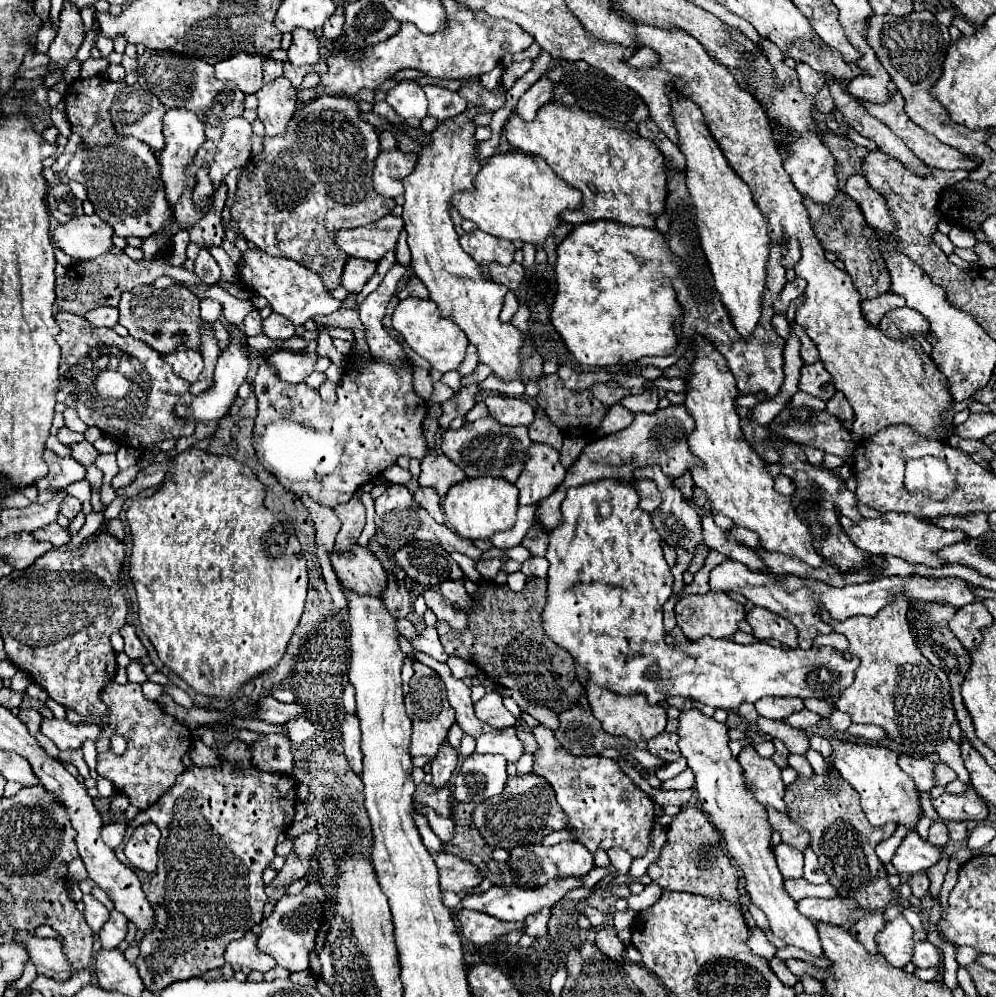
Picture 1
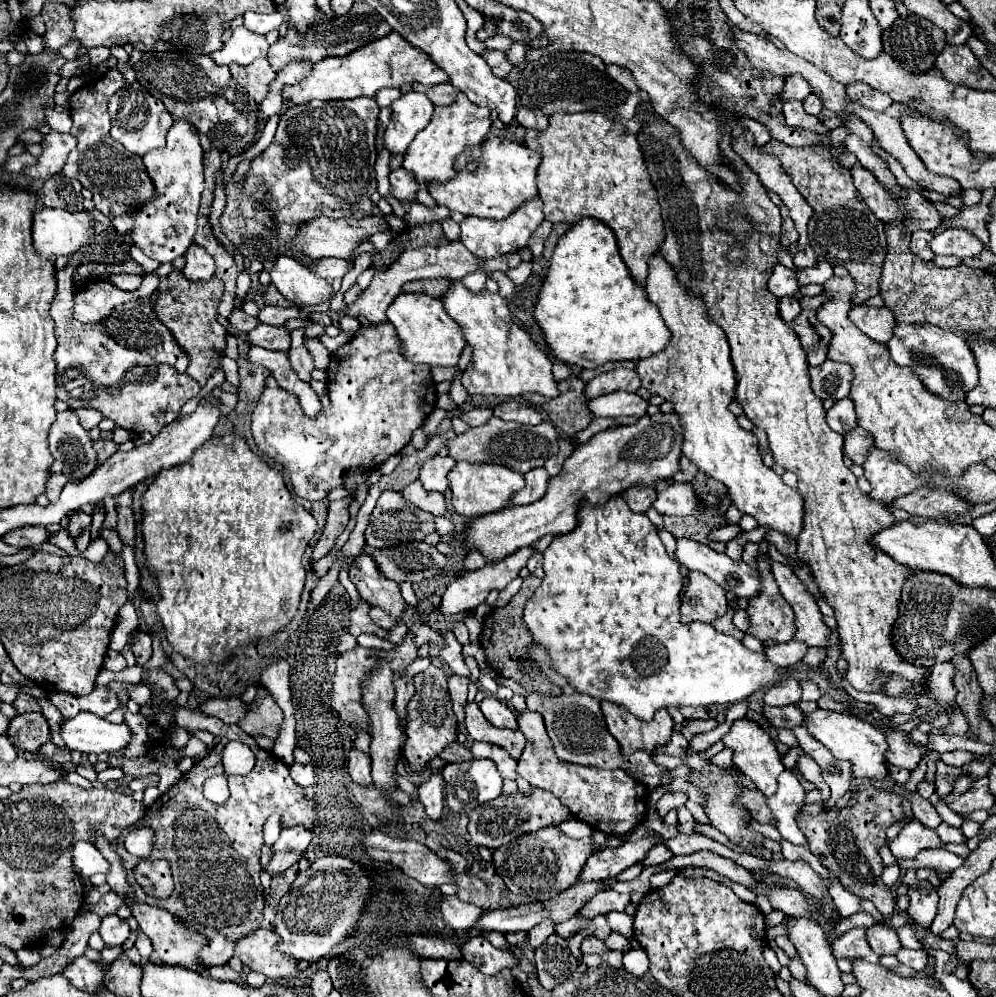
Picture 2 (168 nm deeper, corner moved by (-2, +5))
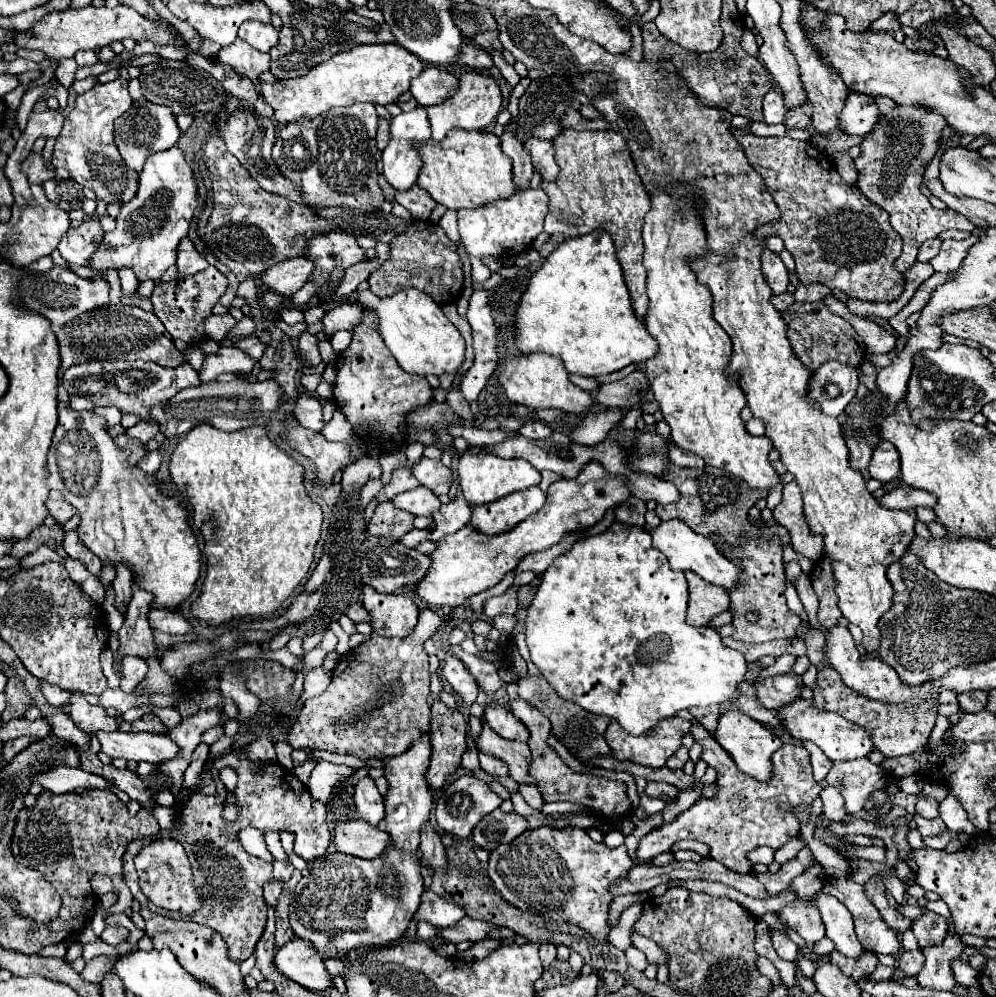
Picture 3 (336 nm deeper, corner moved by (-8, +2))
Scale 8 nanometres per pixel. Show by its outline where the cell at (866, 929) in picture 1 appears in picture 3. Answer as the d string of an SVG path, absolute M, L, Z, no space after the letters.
M832 951L830 961L832 961L834 965L838 965L840 971L842 971L848 979L852 979L852 981L864 979L864 977L870 975L870 973L876 969L876 965L878 965L876 955L870 953L870 951L866 951L866 955L864 955L862 959L846 959L846 955L842 955L840 951Z

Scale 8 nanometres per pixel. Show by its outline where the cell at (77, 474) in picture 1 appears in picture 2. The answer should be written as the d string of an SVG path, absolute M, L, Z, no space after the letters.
M52 474L50 478L48 478L48 482L46 482L46 496L48 496L48 500L52 502L52 500L56 500L56 496L60 494L60 490L62 490L62 486L68 482L68 476L66 474Z

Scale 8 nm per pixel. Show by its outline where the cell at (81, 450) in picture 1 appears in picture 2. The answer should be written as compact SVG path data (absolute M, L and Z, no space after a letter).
M98 440L98 442L94 442L94 450L98 454L98 464L102 464L118 450L118 446L112 440Z

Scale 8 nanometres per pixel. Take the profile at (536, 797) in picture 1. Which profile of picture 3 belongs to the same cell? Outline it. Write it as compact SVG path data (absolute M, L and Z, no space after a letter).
M502 809L492 811L478 823L474 829L474 843L486 851L492 851L494 847L502 843L510 843L514 837L518 837L522 831L526 831L526 819L518 813L504 813Z

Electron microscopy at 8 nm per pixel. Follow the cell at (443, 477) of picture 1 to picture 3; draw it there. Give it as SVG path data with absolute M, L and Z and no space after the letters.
M422 457L422 461L418 461L418 463L412 467L412 475L414 475L422 485L426 485L428 489L432 489L436 495L446 495L448 489L450 489L452 473L450 473L450 469L444 467L440 461Z

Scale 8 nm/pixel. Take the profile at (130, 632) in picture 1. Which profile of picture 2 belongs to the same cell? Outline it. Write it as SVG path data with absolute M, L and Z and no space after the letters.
M136 632L130 642L130 648L132 648L138 664L146 664L152 656L152 640L146 632Z

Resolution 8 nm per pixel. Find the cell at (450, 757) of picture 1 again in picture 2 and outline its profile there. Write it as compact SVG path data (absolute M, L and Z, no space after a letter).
M442 770L434 772L428 782L424 782L418 788L418 800L424 804L426 814L434 820L440 820L442 808L444 808L444 778Z

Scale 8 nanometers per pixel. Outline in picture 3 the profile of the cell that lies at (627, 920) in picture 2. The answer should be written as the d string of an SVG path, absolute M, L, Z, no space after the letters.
M632 933L632 945L638 947L648 957L650 965L668 965L668 955L662 953L662 949L654 941L650 941L638 933Z

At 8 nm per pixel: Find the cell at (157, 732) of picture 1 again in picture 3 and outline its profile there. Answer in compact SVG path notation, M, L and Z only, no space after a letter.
M70 695L70 717L72 721L86 733L94 731L104 731L104 723L112 723L112 717L106 717L106 711L90 705L84 697L80 695Z

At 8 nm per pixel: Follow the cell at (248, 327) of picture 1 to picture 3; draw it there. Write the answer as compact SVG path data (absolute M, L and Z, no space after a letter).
M226 313L226 315L210 315L206 321L204 321L204 331L208 333L210 339L214 341L222 341L226 337L226 333L236 325L236 319Z

